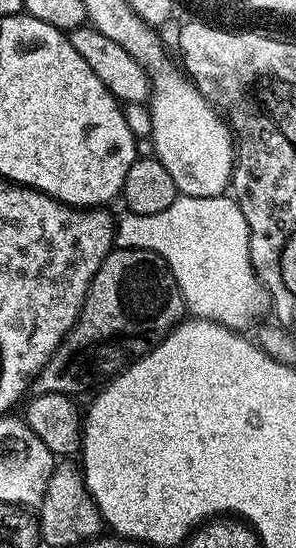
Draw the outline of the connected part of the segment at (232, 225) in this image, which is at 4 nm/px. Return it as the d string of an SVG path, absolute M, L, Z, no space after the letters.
M180 195L161 214L137 214L124 211L123 217L115 220L115 248L140 248L157 254L166 260L173 278L183 295L186 311L192 317L213 320L227 328L246 329L251 315L255 312L255 303L261 296L259 277L251 265L249 250L249 226L241 206L230 195L221 196L184 196Z

